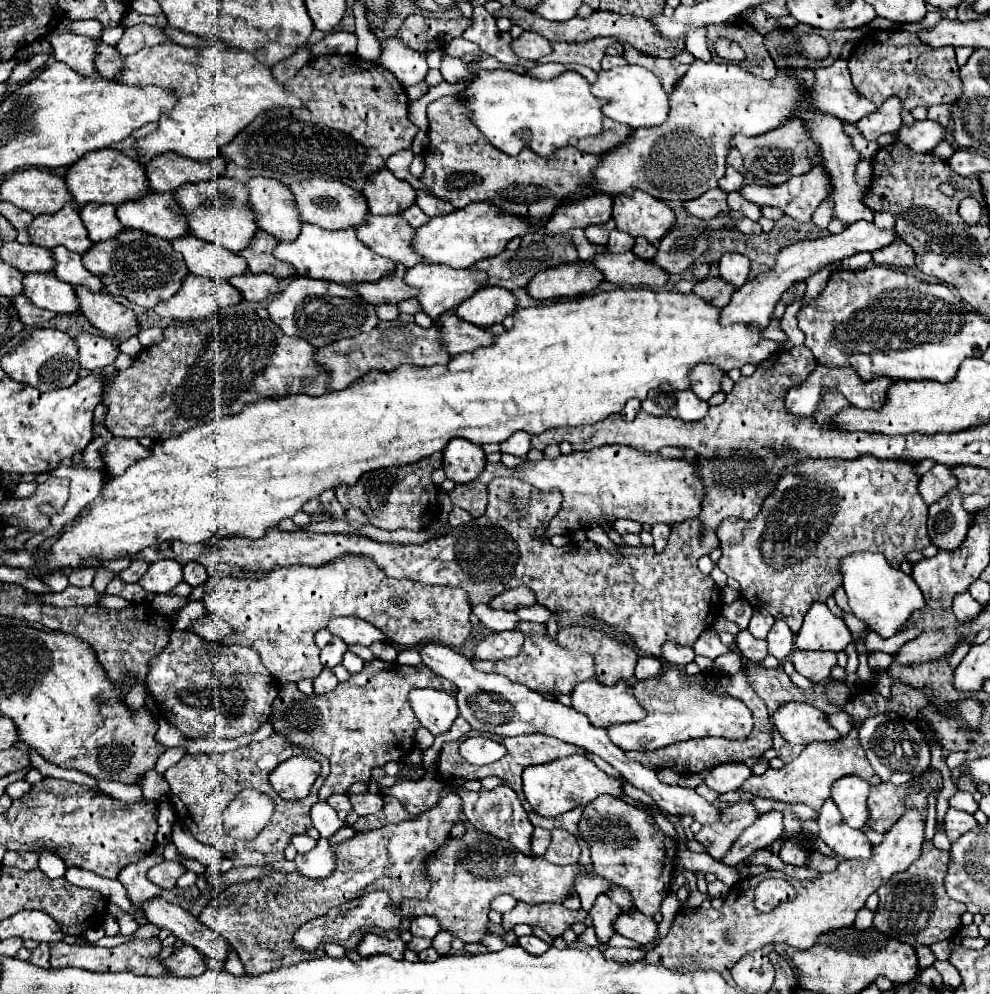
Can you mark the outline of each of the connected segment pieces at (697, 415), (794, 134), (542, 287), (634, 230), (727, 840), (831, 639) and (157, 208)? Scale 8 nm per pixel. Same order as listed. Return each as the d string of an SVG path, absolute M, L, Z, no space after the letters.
M660 385L648 393L646 401L642 401L642 409L652 415L678 417L682 421L700 421L708 411L708 403L698 399L690 389L676 391L670 385Z
M792 117L778 129L766 131L758 137L734 137L734 147L740 151L750 173L756 173L756 177L764 179L768 185L782 185L784 181L788 181L794 175L808 173L814 165L818 165L822 161L822 157L818 153L818 145L812 143L802 121L796 117Z
M560 265L534 275L534 279L528 283L528 295L534 299L578 297L594 291L602 279L602 273L594 265Z
M634 191L632 197L614 197L614 219L618 231L646 237L650 243L658 243L676 223L674 211L644 191Z
M746 801L734 803L720 813L722 821L718 821L718 825L702 825L702 829L694 835L694 839L706 849L710 857L714 857L714 861L720 861L738 839L738 835L758 819L754 805Z
M814 603L796 635L796 649L840 653L850 641L852 633L846 623L834 617L824 603Z
M150 193L140 201L128 201L118 207L116 215L126 229L138 229L168 241L190 235L186 217L172 193Z

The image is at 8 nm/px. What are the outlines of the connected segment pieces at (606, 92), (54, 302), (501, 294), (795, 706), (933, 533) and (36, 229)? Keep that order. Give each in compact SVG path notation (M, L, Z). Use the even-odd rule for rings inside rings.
M624 65L614 67L610 71L600 71L598 81L592 83L592 93L598 99L604 99L606 105L602 107L604 117L618 121L622 125L630 125L630 129L638 127L654 127L662 125L668 117L668 95L662 89L656 75L638 65Z
M30 273L24 277L24 295L38 307L54 313L80 311L72 285L62 283L54 273Z
M484 287L468 297L458 309L456 315L472 325L490 327L502 323L506 315L514 313L518 299L504 287Z
M786 703L774 713L774 725L790 745L810 745L814 741L840 741L840 733L830 727L826 715L808 703Z
M952 489L938 503L930 505L928 535L938 549L954 551L962 545L972 523L972 515L962 507L962 497Z
M66 205L54 215L36 217L30 225L30 237L34 245L46 249L62 245L78 255L84 255L94 245L86 233L80 215L74 211L74 205Z

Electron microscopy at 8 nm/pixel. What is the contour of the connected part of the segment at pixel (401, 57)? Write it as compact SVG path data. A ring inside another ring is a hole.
M400 37L386 39L384 51L380 55L380 65L390 69L404 87L424 81L428 73L426 55L410 49Z

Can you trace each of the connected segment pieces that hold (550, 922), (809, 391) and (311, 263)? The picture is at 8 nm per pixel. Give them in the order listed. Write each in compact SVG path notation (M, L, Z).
M518 903L510 913L502 915L502 927L514 929L514 925L518 925L518 923L538 925L550 937L560 937L570 925L584 921L586 917L588 917L588 913L584 909L570 911L562 903L540 903L540 905Z
M818 365L816 371L798 387L790 389L788 395L786 395L786 409L792 413L792 415L798 415L798 417L812 417L818 409L818 403L824 395L826 389L838 389L848 401L850 405L854 407L860 407L860 409L878 409L878 405L884 405L886 401L886 391L888 387L892 385L890 379L886 377L878 377L874 381L862 381L858 377L858 373L854 373L854 369L848 369L848 367L842 367L842 369L828 369L828 367L822 367Z
M310 223L302 225L302 231L296 241L292 241L292 243L280 241L274 249L274 257L278 261L290 263L300 275L320 279L320 281L332 281L338 285L374 283L374 281L394 273L394 263L390 259L378 257L370 247L362 245L362 241L358 241L354 229L326 231L326 229L320 229L318 225L310 225Z

